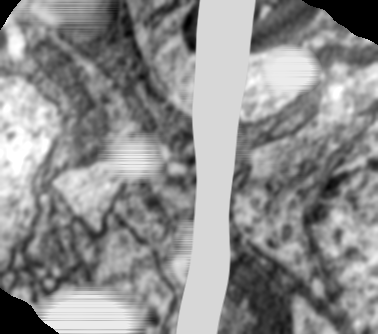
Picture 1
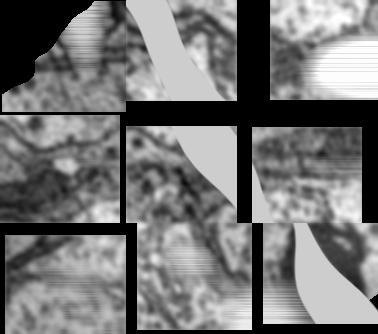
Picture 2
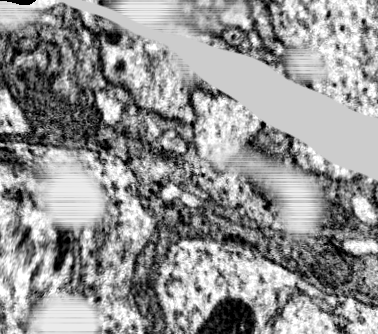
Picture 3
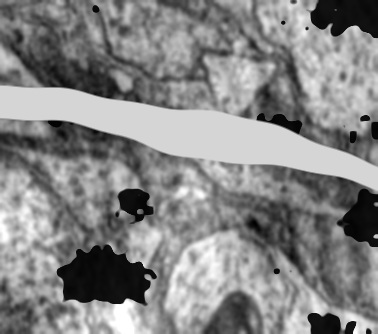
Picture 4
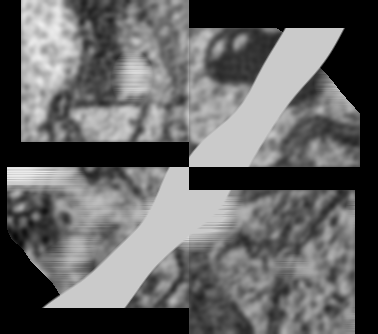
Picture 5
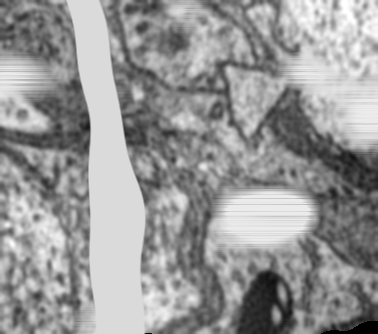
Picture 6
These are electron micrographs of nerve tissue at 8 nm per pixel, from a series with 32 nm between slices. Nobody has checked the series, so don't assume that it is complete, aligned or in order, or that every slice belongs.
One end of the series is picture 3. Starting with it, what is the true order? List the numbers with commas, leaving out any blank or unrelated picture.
3, 1, 4, 2, 5, 6

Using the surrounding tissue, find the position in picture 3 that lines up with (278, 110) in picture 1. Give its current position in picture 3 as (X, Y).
(164, 267)

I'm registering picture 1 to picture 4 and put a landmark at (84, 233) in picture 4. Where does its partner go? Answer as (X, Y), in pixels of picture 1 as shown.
(306, 194)

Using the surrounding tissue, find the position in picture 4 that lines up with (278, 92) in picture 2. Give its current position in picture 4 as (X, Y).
(256, 172)

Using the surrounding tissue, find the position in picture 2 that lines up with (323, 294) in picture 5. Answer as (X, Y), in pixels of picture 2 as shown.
(79, 329)

